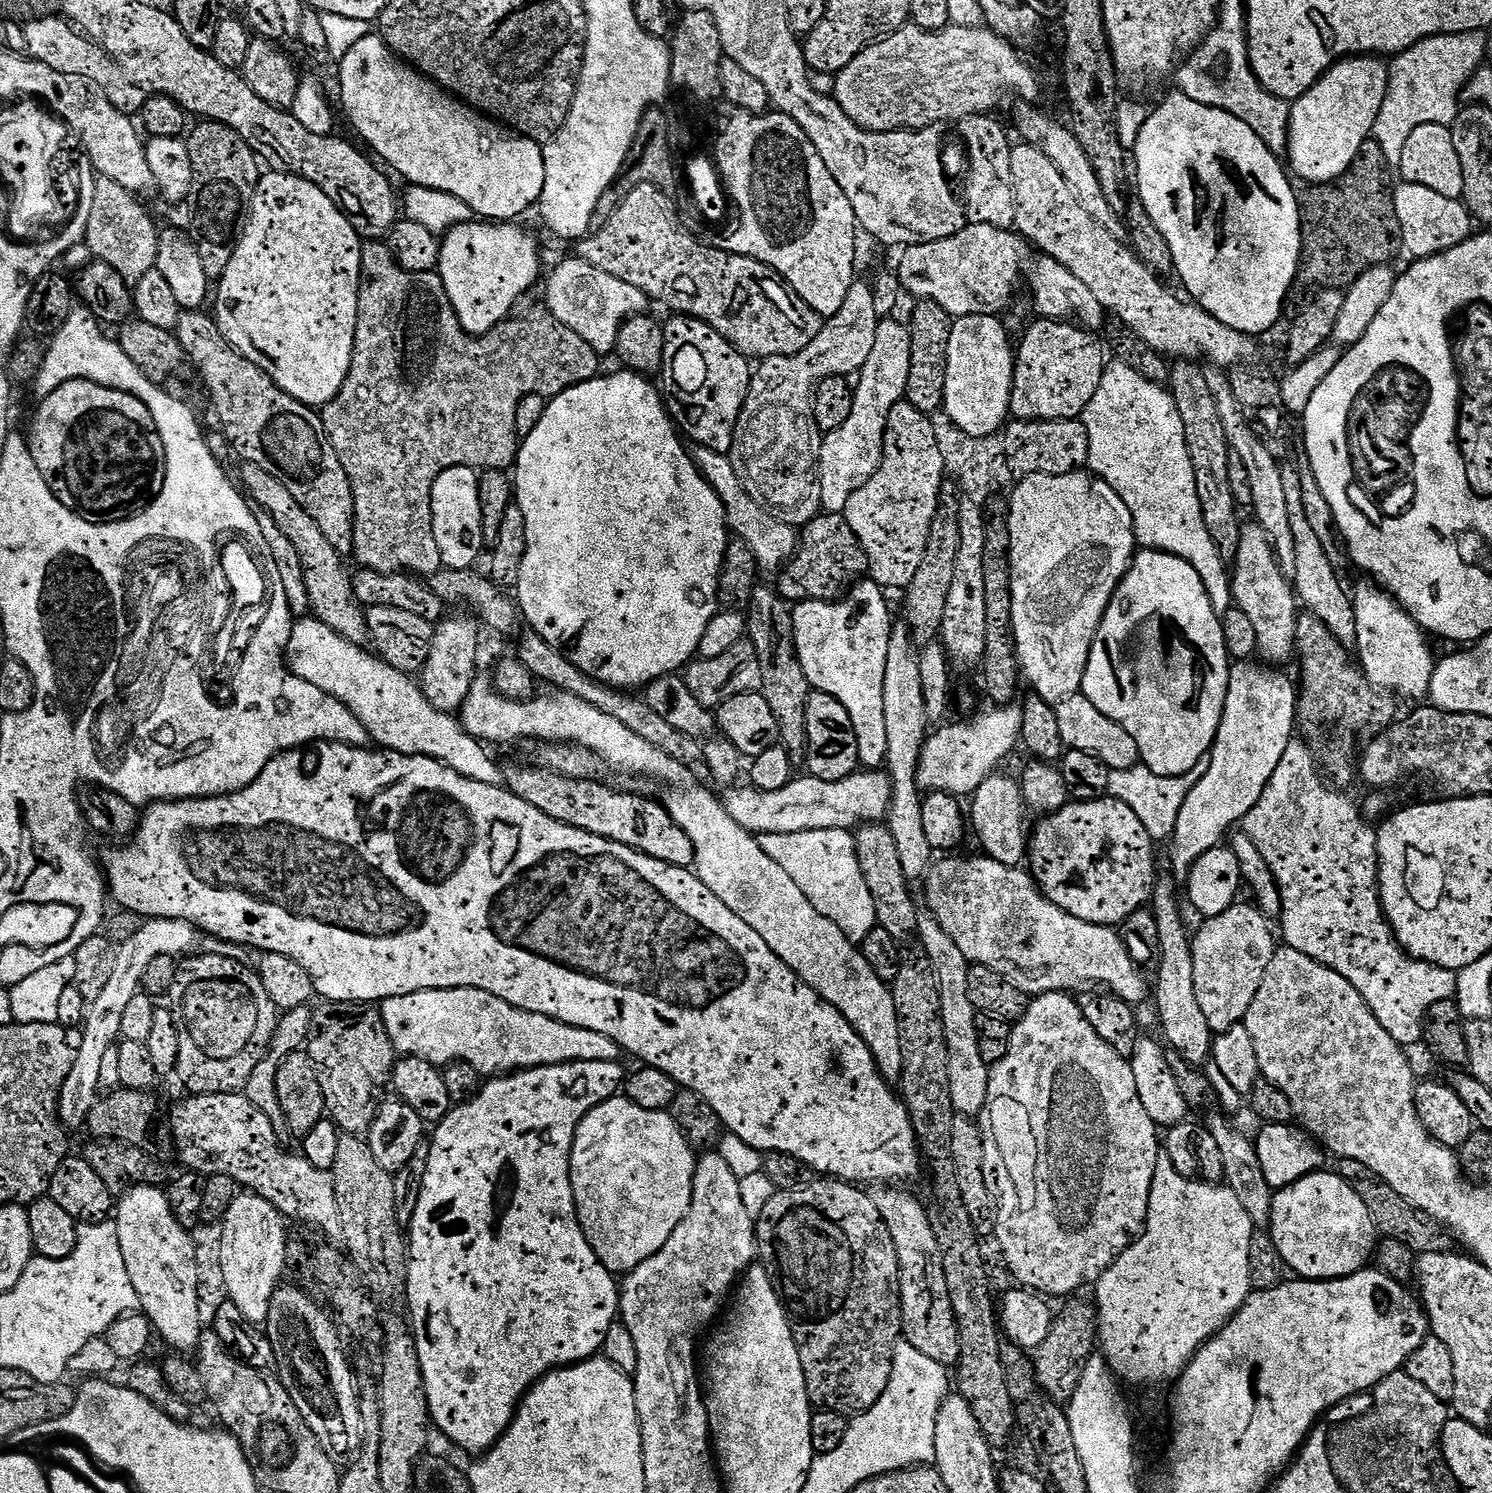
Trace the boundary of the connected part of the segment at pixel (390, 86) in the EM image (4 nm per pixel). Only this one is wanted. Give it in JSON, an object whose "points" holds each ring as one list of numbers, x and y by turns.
{"points":[[369,34,362,38,360,42,355,43,338,62,338,68,340,68,340,104,344,107,344,112,348,115,353,130,377,152,375,155,385,165,388,163,398,175,405,176,409,180,407,182,409,185,418,188,433,188,434,190,442,190,446,194,454,194,454,198,462,198,462,202,466,202,466,206,470,206,477,217,488,222,515,221,520,218,516,216,522,215,531,204,533,207,539,201,546,182,543,147,536,141,531,140,529,136,522,136,520,133,512,131,511,128,485,116,484,113,477,112,475,108,469,108,464,101,457,100,452,93,444,91,439,84,435,84,427,76,422,75,417,68,413,68,411,64,401,60,379,34]]}

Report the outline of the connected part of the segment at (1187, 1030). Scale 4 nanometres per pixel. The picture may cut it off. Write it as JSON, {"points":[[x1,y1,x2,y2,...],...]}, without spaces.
{"points":[[1172,874,1161,875,1152,890,1150,909,1157,918,1159,941,1158,955,1160,969,1154,976,1154,1000,1156,996,1156,1012,1160,1015,1160,1028,1164,1031,1163,1039,1167,1047,1185,1062,1193,1066,1209,1063,1212,1055,1214,1034,1210,1030,1210,1022,1202,1015,1198,1006,1198,994,1194,990,1194,954,1192,953,1192,936,1190,928,1184,925,1184,912,1180,909,1182,896,1176,893,1177,877]]}

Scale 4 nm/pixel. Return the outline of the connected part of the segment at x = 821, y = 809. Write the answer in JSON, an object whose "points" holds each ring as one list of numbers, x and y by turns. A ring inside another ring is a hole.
{"points":[[857,770,853,776,842,778,838,782,822,782,822,778,814,778,807,774,801,775,801,780,797,778,789,779,786,786,782,786,782,790,774,790,773,792,759,792,757,788,751,786,736,786,731,789,732,792,727,797,723,797,722,803,725,810,730,814,730,818,734,818,734,822,738,822,738,826,742,826,748,832,759,834,760,836,769,836,770,834,798,834,806,830,830,830,831,828,855,829,857,826,863,825,865,822,880,822,887,817,889,808,892,807,892,781,888,779,887,771,884,770]]}

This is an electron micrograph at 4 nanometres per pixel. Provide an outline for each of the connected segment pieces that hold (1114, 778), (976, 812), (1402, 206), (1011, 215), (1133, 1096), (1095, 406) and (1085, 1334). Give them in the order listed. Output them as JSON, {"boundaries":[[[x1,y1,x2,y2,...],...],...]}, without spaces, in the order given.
{"boundaries":[[[1210,755,1203,756,1196,768,1191,768,1181,776,1159,776,1143,766,1112,770,1108,796,1118,802,1126,802,1126,806,1130,806,1134,814,1138,814,1138,822,1146,826,1153,841,1167,841,1178,822,1178,810,1182,810,1186,802,1186,794,1190,794,1190,790,1206,774,1206,770,1210,770]],[[993,774,978,786,978,790,970,797,970,826,976,830,976,836,980,839,983,855,990,857,994,862,1002,862,1013,866,1025,863,1028,854,1029,829,1024,829,1024,816,1026,817,1026,805,1024,795,1020,789,1019,779]],[[1403,182,1395,185,1392,197,1400,227,1400,242,1403,251,1408,251,1412,258,1441,255,1474,235,1474,217,1469,212,1468,205,1460,200,1445,198,1427,186]],[[981,114,959,121,960,136,968,147,968,185,964,188,964,196,962,192,962,200,966,205,968,224,1011,229,1016,223,1016,183,1010,174,1010,154,1014,144,1013,141,1008,141,1003,126,996,118,992,114]],[[1047,992,1045,996,1035,997,1029,1003,1026,1014,1012,1024,1010,1046,1006,1058,991,1065,988,1073,986,1106,982,1113,984,1133,984,1173,992,1196,996,1199,996,1230,994,1240,1000,1243,1004,1264,1021,1288,1043,1294,1045,1297,1071,1297,1083,1284,1095,1285,1100,1275,1124,1253,1144,1230,1150,1206,1150,1186,1154,1182,1154,1170,1162,1154,1162,1140,1150,1114,1142,1107,1138,1098,1138,1086,1134,1086,1134,1070,1125,1057,1118,1055,1112,1047,1086,1022,1079,1003,1067,992]],[[1113,359,1105,367,1102,382,1094,398,1090,398,1082,419,1086,434,1090,434,1087,467,1091,475,1107,482,1120,495,1122,502,1126,502,1134,522,1137,545,1144,550,1169,552,1171,556,1190,562,1206,586,1210,606,1214,606,1217,616,1224,616,1226,610,1234,604,1230,568,1218,546,1214,546,1214,538,1210,538,1210,530,1204,521,1198,486,1194,482,1194,466,1190,462,1190,450,1182,430,1182,414,1178,414,1178,406,1171,391,1165,385,1144,378,1138,370,1134,370,1134,366]],[[1072,1298,1067,1301,1068,1304,1064,1309,1055,1313,1052,1329,1050,1334,1046,1336,1046,1342,1042,1342,1042,1346,1038,1346,1034,1350,1032,1356,1032,1365,1036,1371,1036,1381,1044,1389,1045,1394,1051,1400,1057,1402,1067,1402,1071,1400,1074,1390,1078,1390,1078,1382,1082,1382,1082,1374,1086,1370,1086,1362,1098,1348,1098,1313,1096,1305,1091,1299,1076,1300,1080,1298]]]}

